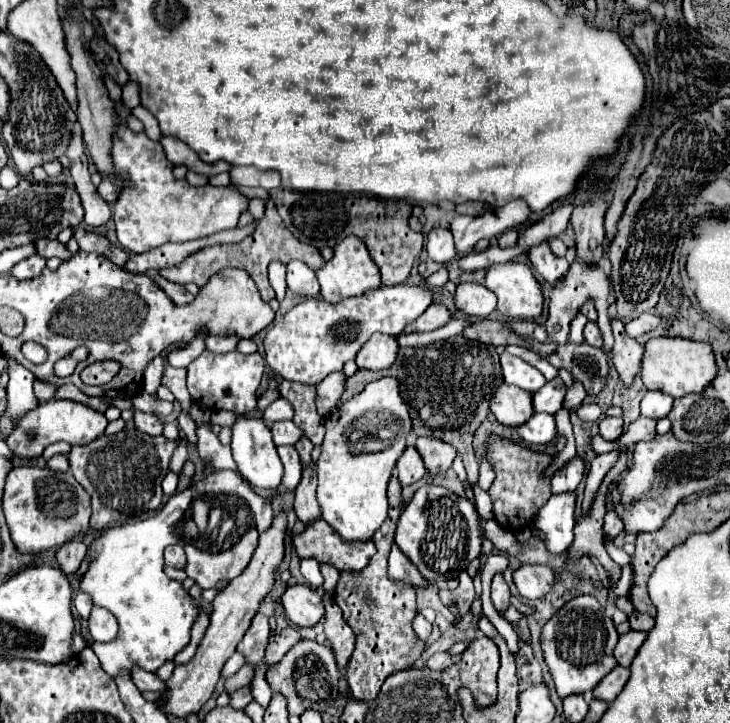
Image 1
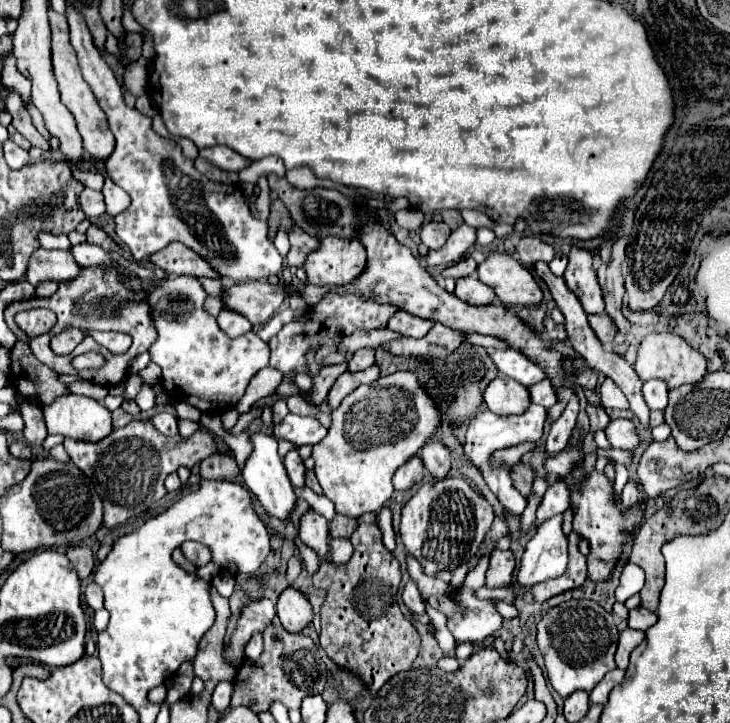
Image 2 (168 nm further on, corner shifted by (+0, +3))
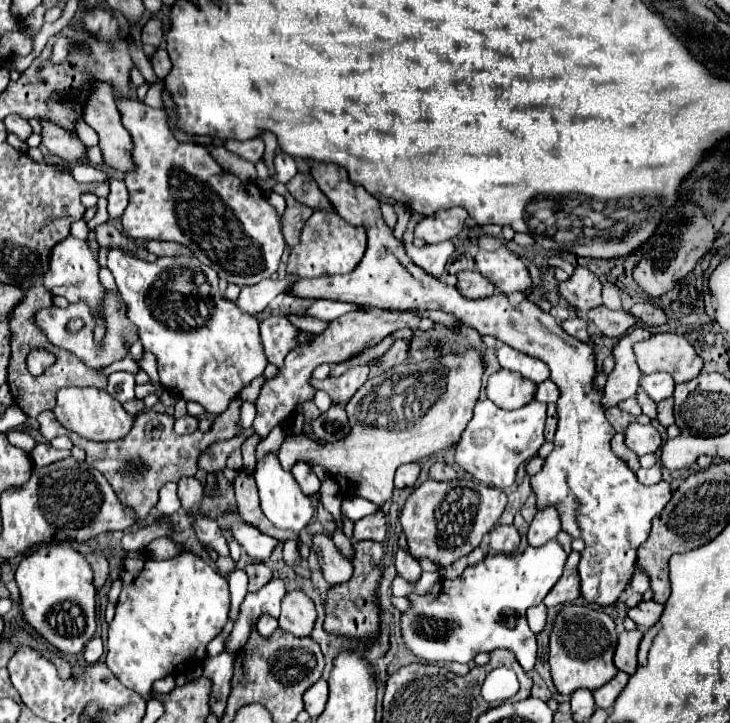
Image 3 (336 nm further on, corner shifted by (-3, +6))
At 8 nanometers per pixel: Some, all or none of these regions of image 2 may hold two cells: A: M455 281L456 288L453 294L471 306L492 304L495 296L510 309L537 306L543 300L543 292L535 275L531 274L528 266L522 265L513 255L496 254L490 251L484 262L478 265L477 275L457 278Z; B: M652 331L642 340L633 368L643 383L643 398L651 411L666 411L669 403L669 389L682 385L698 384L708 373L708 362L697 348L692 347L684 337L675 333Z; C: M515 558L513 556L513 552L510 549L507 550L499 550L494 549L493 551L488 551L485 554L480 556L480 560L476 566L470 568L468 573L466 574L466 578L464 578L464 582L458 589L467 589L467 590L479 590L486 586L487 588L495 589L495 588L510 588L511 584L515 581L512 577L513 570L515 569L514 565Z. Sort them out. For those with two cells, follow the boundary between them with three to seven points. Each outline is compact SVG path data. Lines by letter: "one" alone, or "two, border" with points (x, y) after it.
A: two, border (477, 275), (486, 284), (496, 295)
B: two, border (643, 383), (647, 379), (661, 379), (668, 389)
C: two, border (492, 551), (488, 567), (485, 571), (485, 585)

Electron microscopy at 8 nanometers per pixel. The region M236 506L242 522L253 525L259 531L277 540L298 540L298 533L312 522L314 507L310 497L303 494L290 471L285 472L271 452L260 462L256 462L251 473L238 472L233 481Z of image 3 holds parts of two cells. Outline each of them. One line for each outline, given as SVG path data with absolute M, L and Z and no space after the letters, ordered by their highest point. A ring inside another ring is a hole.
M271 452L263 460L256 462L252 475L258 488L260 509L263 510L267 520L275 525L275 528L298 534L312 522L315 509L310 497L303 494L290 471L283 470L276 453Z
M238 472L233 481L233 489L235 489L236 506L239 508L242 522L253 525L265 535L277 540L298 540L298 534L275 528L275 525L264 516L263 510L260 509L260 497L255 478L251 473Z

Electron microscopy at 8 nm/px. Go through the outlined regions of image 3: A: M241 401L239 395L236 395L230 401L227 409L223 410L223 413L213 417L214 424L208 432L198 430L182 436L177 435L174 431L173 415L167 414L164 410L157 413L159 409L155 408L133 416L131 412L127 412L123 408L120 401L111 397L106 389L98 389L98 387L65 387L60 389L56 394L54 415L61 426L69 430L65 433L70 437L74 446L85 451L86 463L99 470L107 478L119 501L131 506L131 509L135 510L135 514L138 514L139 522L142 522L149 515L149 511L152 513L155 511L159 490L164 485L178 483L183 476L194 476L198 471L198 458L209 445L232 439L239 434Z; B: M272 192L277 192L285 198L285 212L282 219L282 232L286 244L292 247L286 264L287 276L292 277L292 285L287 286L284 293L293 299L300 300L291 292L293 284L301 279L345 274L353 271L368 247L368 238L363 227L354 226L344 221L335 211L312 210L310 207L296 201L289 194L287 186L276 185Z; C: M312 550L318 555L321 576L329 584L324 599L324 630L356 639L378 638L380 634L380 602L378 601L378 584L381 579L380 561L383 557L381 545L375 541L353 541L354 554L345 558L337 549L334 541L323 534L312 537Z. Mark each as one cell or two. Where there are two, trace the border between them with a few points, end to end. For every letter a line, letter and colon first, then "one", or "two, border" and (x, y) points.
A: two, border (136, 416), (128, 433), (114, 440), (92, 440), (72, 430), (69, 431)
B: two, border (313, 210), (304, 221), (299, 233), (299, 242), (292, 248)
C: two, border (352, 558), (350, 577), (340, 584), (334, 584), (330, 587)

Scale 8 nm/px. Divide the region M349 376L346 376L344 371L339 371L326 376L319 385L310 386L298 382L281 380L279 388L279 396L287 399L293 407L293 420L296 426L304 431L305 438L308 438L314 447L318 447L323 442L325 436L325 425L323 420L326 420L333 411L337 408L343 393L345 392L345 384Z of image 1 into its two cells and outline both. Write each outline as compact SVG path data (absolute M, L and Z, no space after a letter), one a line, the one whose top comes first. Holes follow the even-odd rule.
M339 371L326 376L319 385L315 385L317 389L316 406L318 413L323 420L326 420L337 408L343 393L345 392L345 384L349 376L344 371Z
M281 380L278 388L279 396L287 399L293 407L295 425L304 431L305 438L308 438L314 447L321 445L325 436L325 425L315 402L316 386Z

